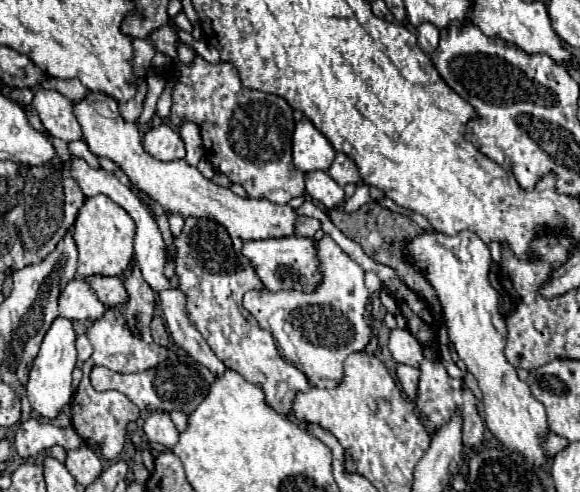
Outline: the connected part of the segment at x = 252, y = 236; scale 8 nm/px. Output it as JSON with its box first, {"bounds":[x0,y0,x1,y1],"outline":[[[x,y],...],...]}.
{"bounds":[74,92,296,240],"outline":[[[90,92],[86,98],[82,98],[74,106],[76,118],[82,126],[84,140],[90,146],[90,150],[96,156],[106,156],[112,162],[116,162],[124,174],[150,198],[160,202],[164,210],[188,216],[200,216],[208,220],[216,220],[218,224],[224,224],[230,236],[238,236],[242,240],[264,240],[264,238],[280,238],[280,236],[294,236],[292,224],[296,220],[296,212],[288,204],[272,204],[268,200],[256,200],[256,198],[240,198],[230,188],[216,186],[212,180],[206,180],[194,166],[188,166],[184,160],[172,160],[172,162],[160,162],[152,158],[144,146],[140,132],[136,124],[128,124],[122,120],[118,112],[118,104],[102,94],[102,92]]]}

